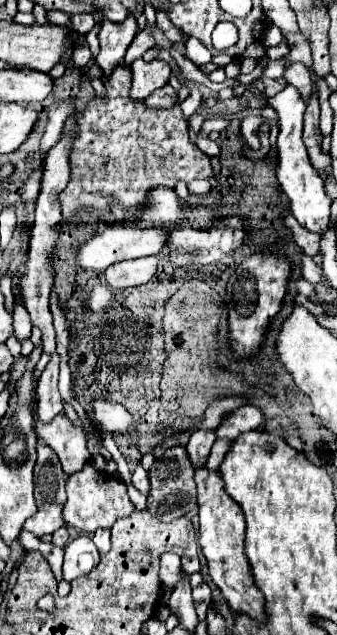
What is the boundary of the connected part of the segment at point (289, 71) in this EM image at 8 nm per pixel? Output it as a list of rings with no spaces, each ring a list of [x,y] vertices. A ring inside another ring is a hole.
[[[292,62],[284,66],[284,80],[288,84],[292,84],[300,96],[306,100],[310,98],[310,90],[312,90],[312,82],[310,82],[310,74],[308,68],[302,62]]]

